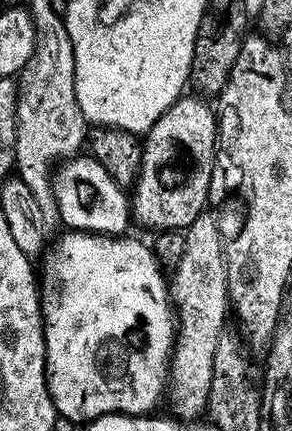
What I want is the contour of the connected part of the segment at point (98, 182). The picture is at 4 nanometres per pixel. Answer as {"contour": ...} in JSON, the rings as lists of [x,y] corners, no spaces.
{"contour":[[[75,155],[69,157],[55,166],[52,174],[52,194],[60,212],[59,220],[65,221],[67,228],[79,233],[103,233],[105,235],[120,235],[130,222],[130,197],[121,189],[110,175],[106,175],[106,167],[98,163],[91,155]]]}

